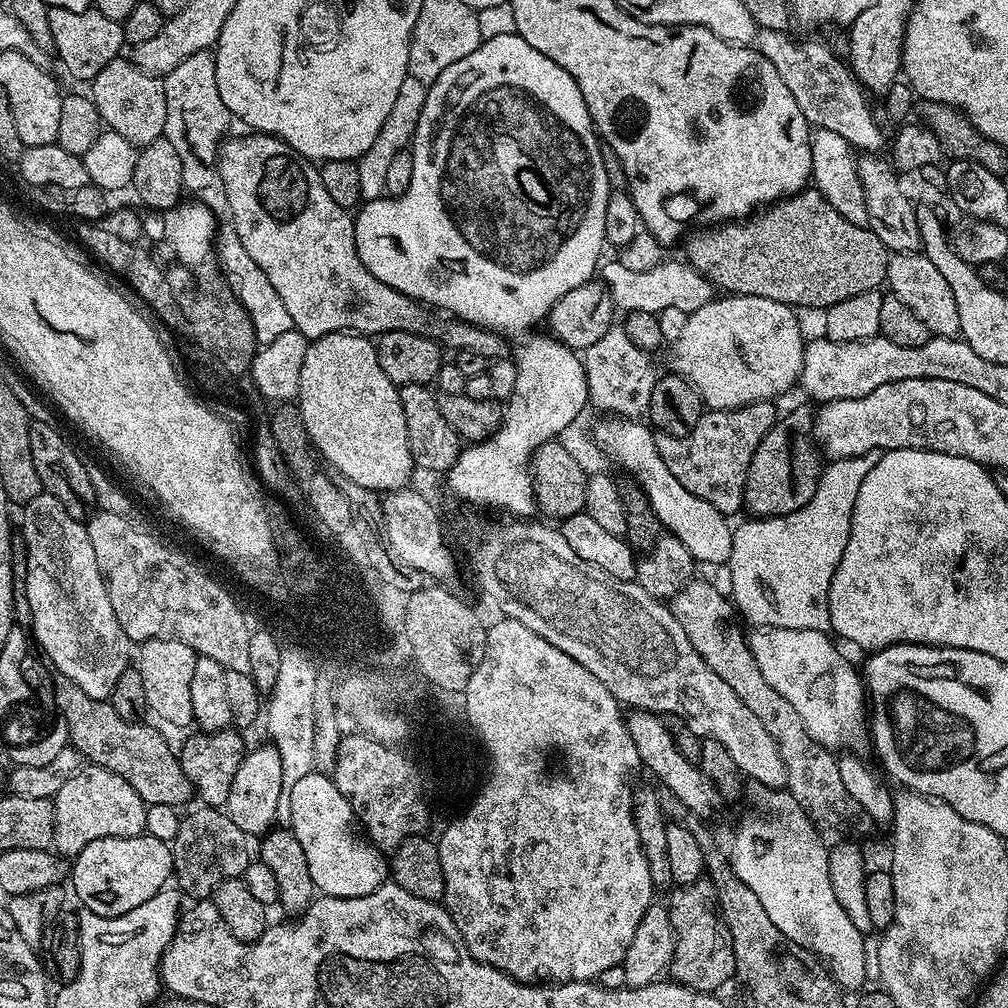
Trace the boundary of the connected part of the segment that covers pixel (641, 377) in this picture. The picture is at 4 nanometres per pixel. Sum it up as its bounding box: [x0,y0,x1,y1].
[582,326,658,424]

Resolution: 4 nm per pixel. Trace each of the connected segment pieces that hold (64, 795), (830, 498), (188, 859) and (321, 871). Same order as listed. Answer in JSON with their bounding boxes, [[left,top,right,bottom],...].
[[52,766,148,858],[726,448,881,629],[170,806,250,901],[286,771,390,898]]

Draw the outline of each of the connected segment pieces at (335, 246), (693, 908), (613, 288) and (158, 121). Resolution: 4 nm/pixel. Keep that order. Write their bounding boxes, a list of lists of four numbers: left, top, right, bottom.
[[218,134,509,358],[667,878,736,993],[602,258,714,314],[90,58,166,146]]

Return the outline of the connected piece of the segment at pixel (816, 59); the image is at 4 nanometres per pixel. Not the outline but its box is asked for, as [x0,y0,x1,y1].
[754,29,886,154]

